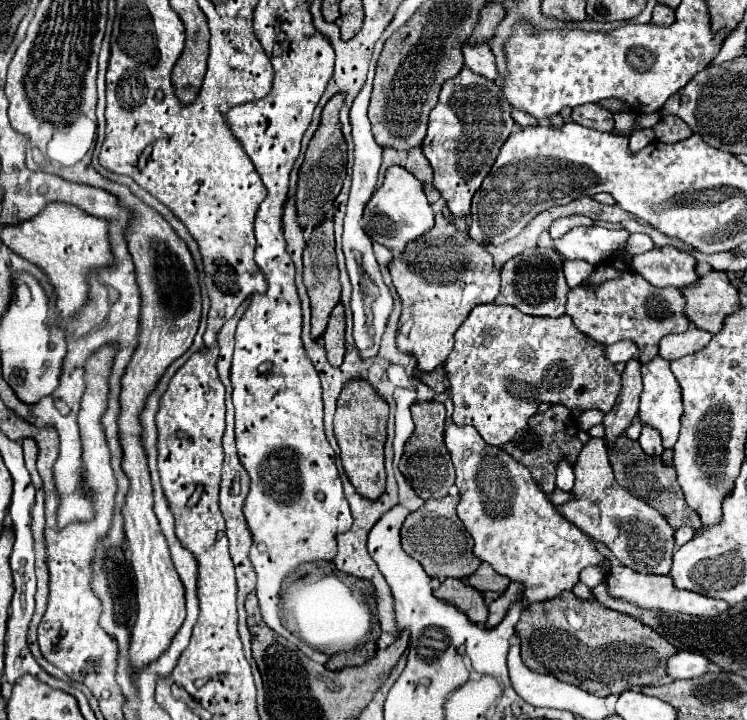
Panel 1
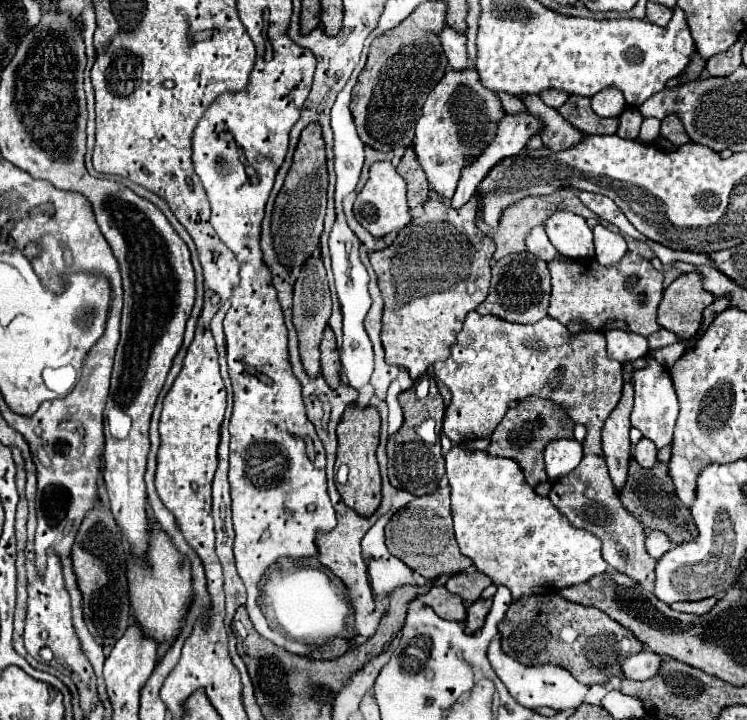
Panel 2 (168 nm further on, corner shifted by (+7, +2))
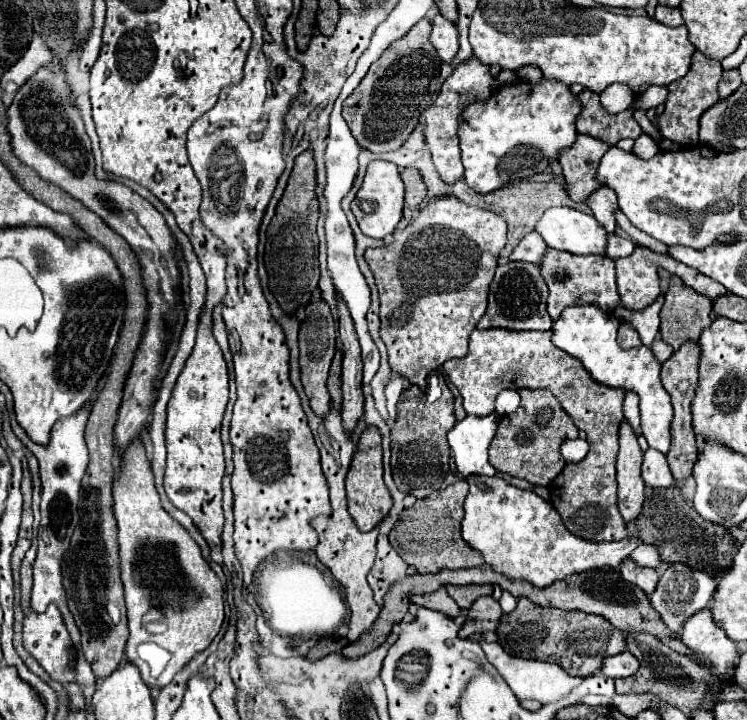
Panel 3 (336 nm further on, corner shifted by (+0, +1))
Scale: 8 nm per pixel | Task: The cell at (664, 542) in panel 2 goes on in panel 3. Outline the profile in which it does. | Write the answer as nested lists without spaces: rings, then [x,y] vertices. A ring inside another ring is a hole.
[[[641,543],[641,545],[629,555],[629,559],[631,559],[635,565],[639,565],[639,567],[659,569],[659,567],[663,565],[661,559],[659,559],[657,547],[649,547],[649,545],[645,545],[645,543]]]

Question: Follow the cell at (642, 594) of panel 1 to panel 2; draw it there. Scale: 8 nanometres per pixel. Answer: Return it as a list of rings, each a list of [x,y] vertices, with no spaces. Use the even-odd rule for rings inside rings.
[[[716,596],[706,598],[706,600],[698,600],[698,602],[674,602],[672,608],[678,612],[690,612],[690,614],[706,614],[714,604],[718,602]]]

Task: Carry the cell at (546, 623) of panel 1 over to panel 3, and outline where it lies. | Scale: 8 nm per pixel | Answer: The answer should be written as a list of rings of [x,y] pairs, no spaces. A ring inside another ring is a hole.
[[[521,597],[517,607],[501,617],[497,637],[509,655],[557,663],[573,677],[587,677],[601,667],[603,657],[625,651],[623,633],[599,615],[541,607],[527,597]]]

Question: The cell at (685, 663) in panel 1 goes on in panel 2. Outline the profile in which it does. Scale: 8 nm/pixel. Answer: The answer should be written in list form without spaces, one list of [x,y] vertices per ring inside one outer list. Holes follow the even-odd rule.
[[[640,652],[622,662],[622,672],[630,680],[650,680],[658,674],[662,666],[662,656],[654,652]]]

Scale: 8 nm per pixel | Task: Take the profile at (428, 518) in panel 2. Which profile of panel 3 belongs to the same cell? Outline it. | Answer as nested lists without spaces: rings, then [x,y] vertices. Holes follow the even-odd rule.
[[[455,481],[435,499],[419,499],[413,507],[399,515],[399,521],[389,533],[389,541],[407,565],[413,565],[419,573],[437,573],[441,569],[461,569],[461,567],[481,567],[483,555],[469,547],[461,537],[463,501],[469,493],[467,481]]]

